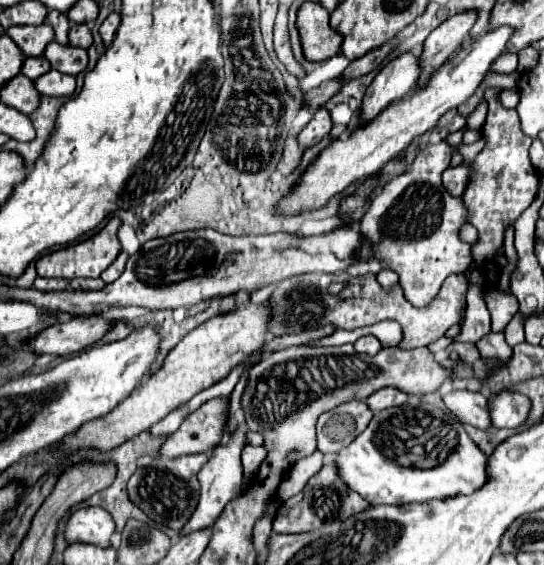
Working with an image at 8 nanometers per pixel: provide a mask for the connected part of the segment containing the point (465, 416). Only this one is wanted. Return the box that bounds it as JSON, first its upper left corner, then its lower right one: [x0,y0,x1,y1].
[442,391,490,429]

